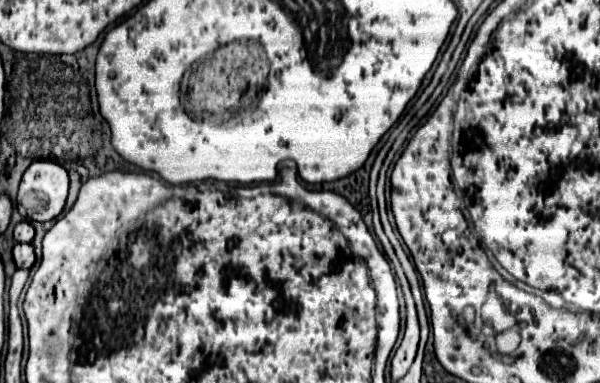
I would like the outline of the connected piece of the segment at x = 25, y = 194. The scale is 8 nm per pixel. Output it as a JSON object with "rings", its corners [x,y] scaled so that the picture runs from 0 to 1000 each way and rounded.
{"rings":[[[60,418],[37,460],[30,548],[43,574],[77,580],[93,569],[113,512],[113,444],[87,418]]]}

